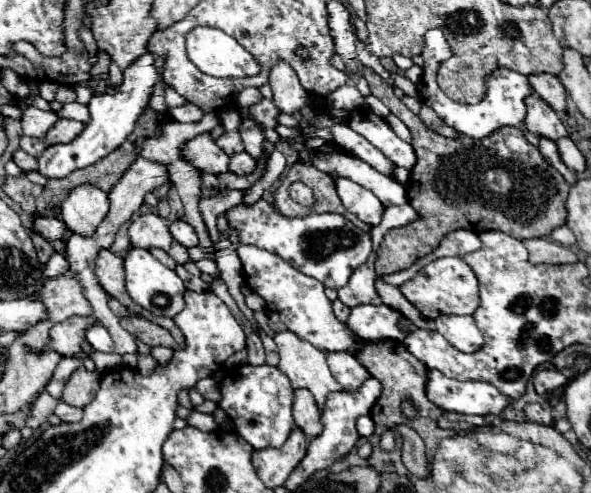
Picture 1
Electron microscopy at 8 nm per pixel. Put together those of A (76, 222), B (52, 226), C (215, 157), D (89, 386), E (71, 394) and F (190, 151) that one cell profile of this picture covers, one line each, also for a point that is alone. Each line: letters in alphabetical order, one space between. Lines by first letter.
A
B
C F
D E

